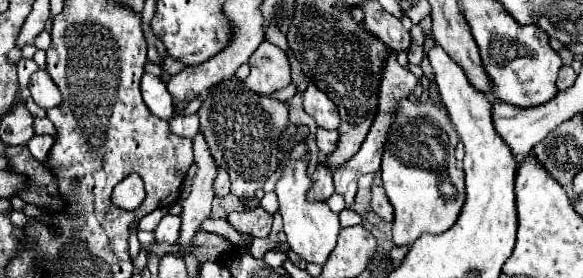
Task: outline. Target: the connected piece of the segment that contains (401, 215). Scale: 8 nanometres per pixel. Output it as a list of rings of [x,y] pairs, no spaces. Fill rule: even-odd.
[[[403,101],[395,123],[389,129],[381,177],[385,193],[393,205],[393,243],[407,247],[419,235],[439,235],[451,229],[465,203],[465,175],[455,161],[455,145],[459,137],[443,107],[427,103]]]

